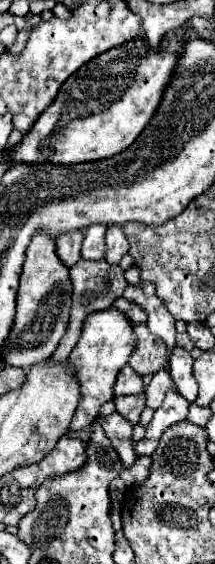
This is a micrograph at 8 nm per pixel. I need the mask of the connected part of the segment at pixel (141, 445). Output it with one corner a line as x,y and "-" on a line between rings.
170,390
164,398
164,404
154,412
152,422
146,426
146,436
136,444
136,452
140,456
150,456
156,450
162,432
188,416
188,406
190,404
176,390

